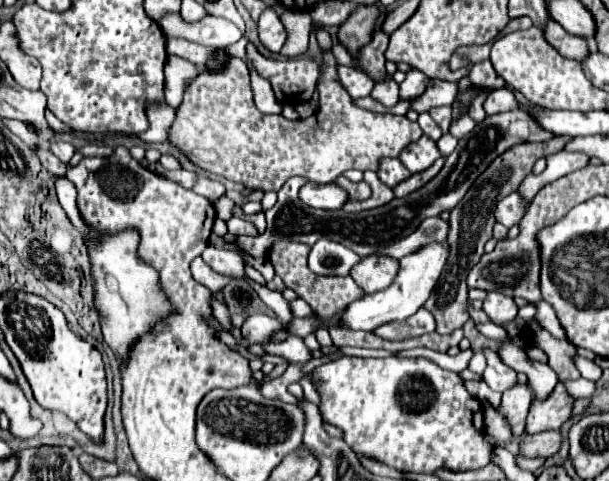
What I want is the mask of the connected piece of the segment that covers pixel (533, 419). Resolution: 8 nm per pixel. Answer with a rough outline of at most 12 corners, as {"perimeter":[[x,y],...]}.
{"perimeter":[[558,382],[546,402],[532,402],[526,432],[558,430],[576,400]]}

